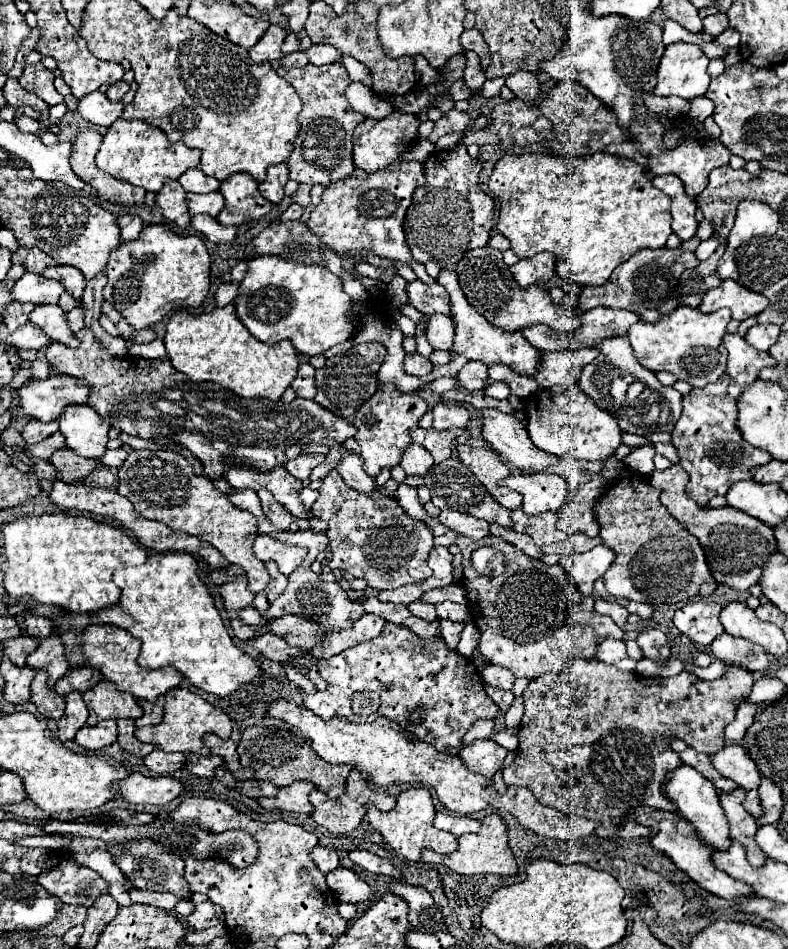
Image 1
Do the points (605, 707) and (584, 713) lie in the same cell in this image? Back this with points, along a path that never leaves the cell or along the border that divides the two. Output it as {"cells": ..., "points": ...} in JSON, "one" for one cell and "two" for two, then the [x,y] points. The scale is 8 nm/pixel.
{"cells":"one","points":[[595,710]]}

